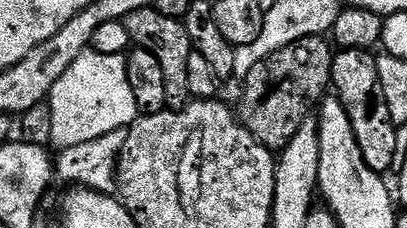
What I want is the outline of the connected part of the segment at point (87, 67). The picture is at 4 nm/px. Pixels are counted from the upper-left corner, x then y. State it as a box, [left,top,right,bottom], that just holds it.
[47,49,138,149]

